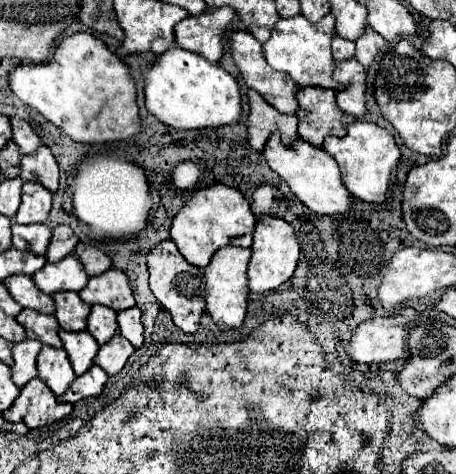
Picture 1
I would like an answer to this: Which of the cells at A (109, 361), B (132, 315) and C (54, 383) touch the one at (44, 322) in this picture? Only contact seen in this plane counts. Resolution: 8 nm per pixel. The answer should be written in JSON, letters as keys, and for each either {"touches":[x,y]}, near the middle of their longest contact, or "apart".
{"A":"apart","B":"apart","C":{"touches":[52,346]}}

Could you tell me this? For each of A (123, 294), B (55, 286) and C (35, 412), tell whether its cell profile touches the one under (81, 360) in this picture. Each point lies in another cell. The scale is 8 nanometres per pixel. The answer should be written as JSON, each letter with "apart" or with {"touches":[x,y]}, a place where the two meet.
{"A":"apart","B":"apart","C":"apart"}

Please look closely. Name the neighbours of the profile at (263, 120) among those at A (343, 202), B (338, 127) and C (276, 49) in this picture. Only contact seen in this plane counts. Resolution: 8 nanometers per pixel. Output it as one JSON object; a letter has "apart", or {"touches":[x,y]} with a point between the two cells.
{"A":{"touches":[280,140]},"B":{"touches":[297,125]},"C":"apart"}

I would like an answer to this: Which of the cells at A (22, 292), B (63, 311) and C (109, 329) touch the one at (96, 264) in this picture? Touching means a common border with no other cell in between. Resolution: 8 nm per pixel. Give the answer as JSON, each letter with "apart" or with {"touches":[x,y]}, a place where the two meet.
{"A":"apart","B":"apart","C":"apart"}

